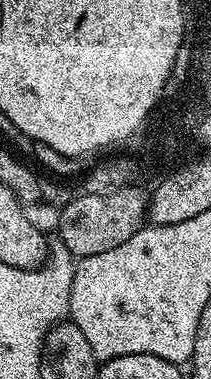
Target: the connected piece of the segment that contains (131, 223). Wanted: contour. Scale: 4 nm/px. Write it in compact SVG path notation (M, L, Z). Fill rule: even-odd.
M131 185L111 194L80 193L72 197L59 212L58 239L79 260L121 246L121 243L127 242L133 234L139 232L147 220L149 200L146 193L143 194L139 189Z

